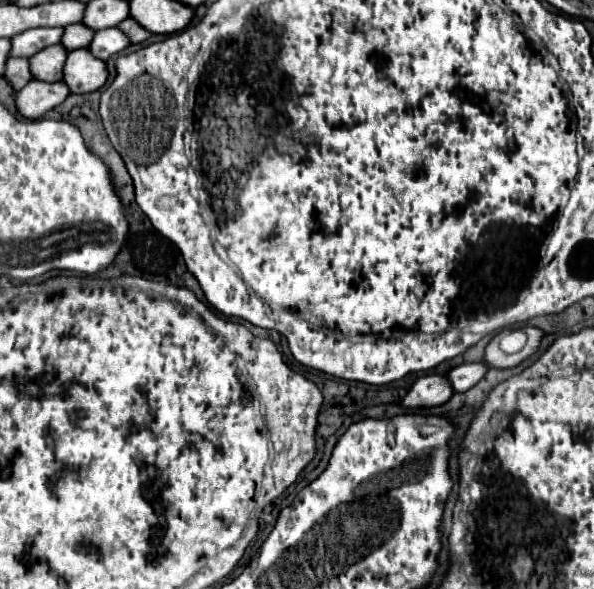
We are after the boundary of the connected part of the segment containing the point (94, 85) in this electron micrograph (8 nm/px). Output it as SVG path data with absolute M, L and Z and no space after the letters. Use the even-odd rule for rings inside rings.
M75 49L69 53L63 81L69 85L71 93L97 91L107 83L107 77L107 63L95 59L89 49Z

